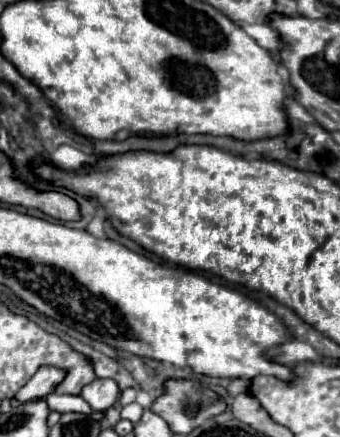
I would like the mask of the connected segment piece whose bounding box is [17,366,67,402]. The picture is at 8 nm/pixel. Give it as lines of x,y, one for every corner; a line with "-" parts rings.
41,366
35,376
17,392
19,402
29,402
35,398
45,398
51,394
67,376
67,370
57,368
57,366

